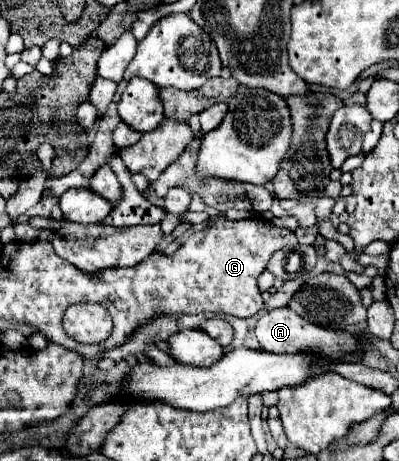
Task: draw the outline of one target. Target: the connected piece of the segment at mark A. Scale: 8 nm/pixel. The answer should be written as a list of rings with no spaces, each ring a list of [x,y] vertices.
[[[288,307],[264,313],[256,325],[256,337],[258,337],[260,349],[266,353],[318,351],[322,355],[334,355],[334,357],[340,357],[342,353],[350,353],[356,345],[356,339],[358,339],[356,335],[350,335],[346,331],[332,331],[332,329],[318,327],[314,323],[308,323],[306,319],[302,319],[298,313],[290,311]]]

